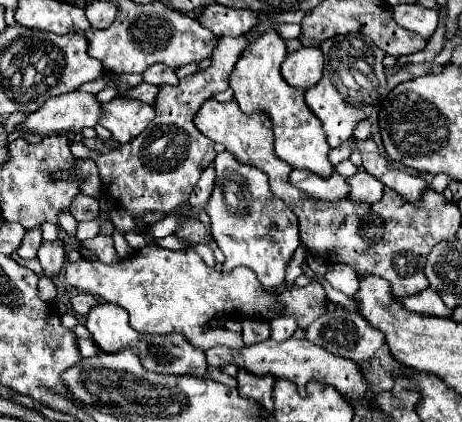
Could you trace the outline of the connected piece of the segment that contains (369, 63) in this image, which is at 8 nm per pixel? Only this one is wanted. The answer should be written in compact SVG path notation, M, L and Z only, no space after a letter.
M359 33L329 37L319 47L325 55L323 77L315 87L307 89L305 101L309 109L323 123L327 143L331 147L337 147L351 137L355 123L367 119L371 115L371 109L379 103L379 97L387 93L387 83L381 63L385 53L367 35L359 35Z

